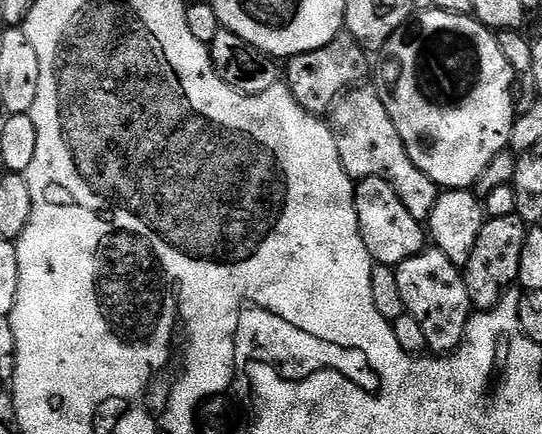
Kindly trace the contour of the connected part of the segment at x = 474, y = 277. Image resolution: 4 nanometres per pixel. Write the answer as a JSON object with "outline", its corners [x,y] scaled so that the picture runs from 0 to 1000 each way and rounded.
{"outline":[[[961,498],[895,505],[882,558],[875,558],[875,576],[867,576],[867,604],[860,604],[852,622],[860,677],[867,677],[867,696],[878,719],[895,719],[919,705],[930,675],[958,647],[969,541],[970,518]]]}

